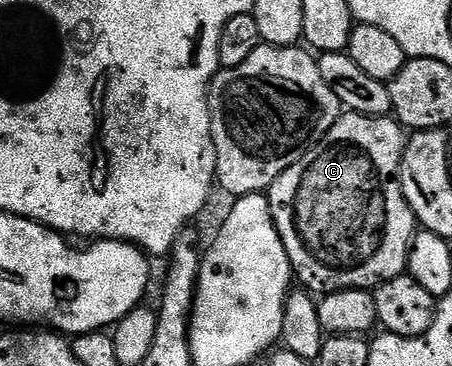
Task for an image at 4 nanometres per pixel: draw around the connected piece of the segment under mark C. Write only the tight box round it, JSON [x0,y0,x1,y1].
[266,111,418,293]

